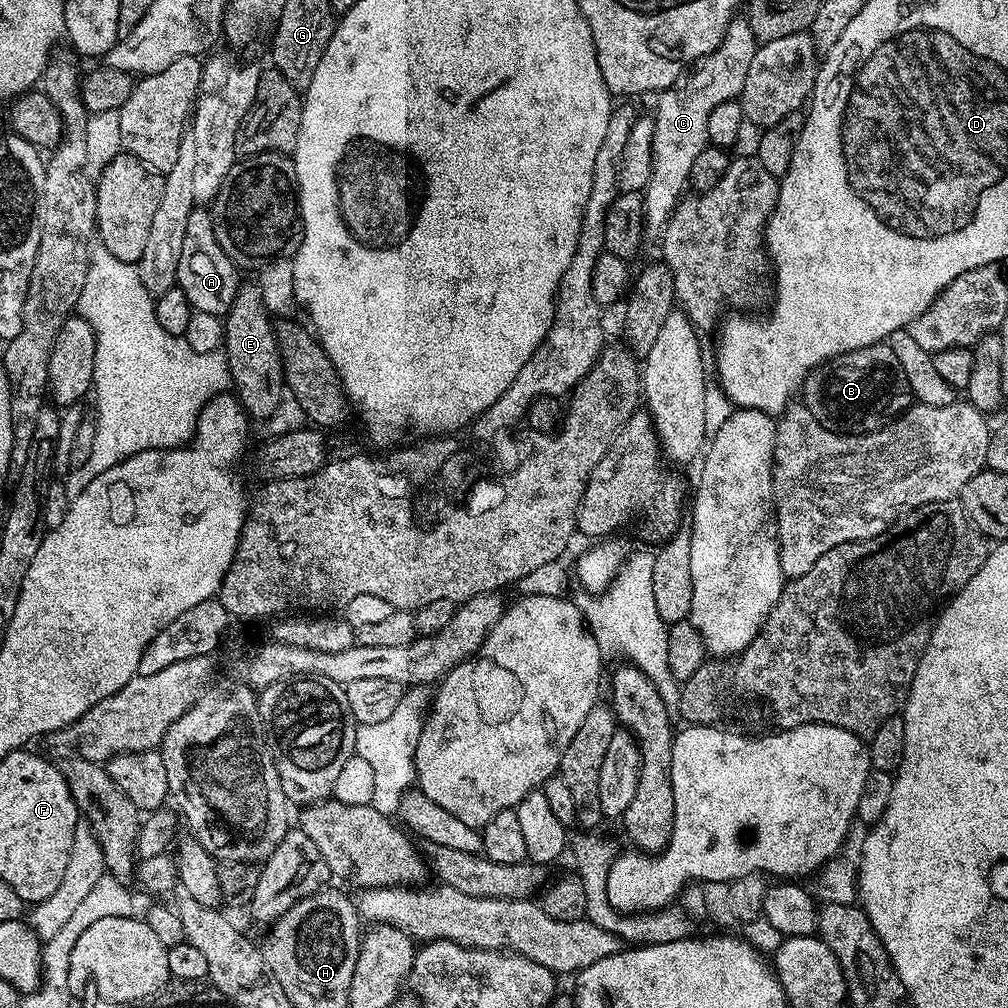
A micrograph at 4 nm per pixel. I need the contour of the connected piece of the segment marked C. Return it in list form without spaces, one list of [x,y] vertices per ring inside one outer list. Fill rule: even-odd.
[[[733,18],[720,45],[683,77],[679,87],[665,88],[659,93],[657,100],[660,101],[654,111],[656,125],[652,135],[652,173],[648,185],[642,189],[644,222],[649,233],[659,233],[667,225],[678,201],[685,195],[684,187],[689,187],[694,158],[709,147],[710,113],[714,111],[714,106],[722,106],[722,102],[739,97],[746,86],[746,74],[750,70],[750,62],[754,62],[757,47],[754,30],[747,19]]]

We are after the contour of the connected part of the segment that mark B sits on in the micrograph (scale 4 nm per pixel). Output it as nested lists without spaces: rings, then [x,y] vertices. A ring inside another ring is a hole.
[[[891,343],[871,344],[862,350],[850,350],[812,369],[804,380],[802,403],[822,426],[832,431],[856,433],[876,431],[909,408],[906,370],[898,362]]]

